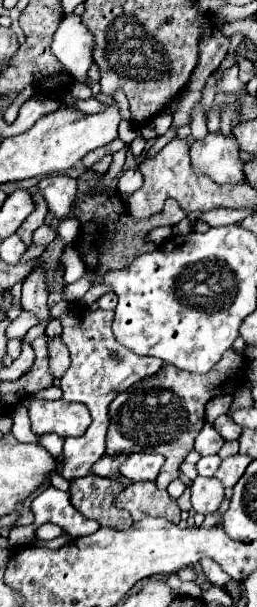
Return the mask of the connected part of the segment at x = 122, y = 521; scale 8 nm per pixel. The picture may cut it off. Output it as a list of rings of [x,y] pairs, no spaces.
[[[90,473],[70,481],[70,501],[86,519],[94,519],[102,527],[128,529],[134,523],[132,517],[128,511],[114,505],[114,499],[122,489],[124,485],[120,481]]]

